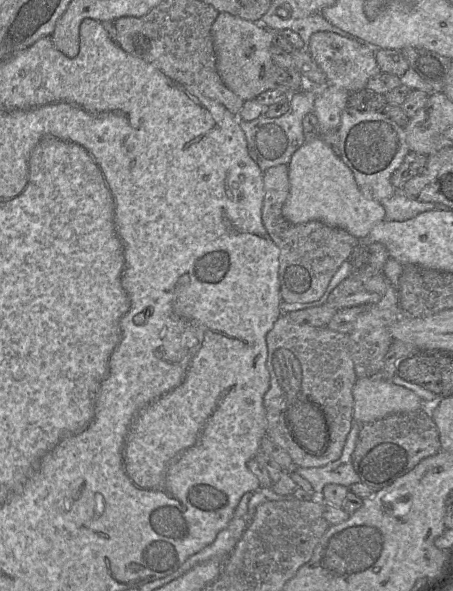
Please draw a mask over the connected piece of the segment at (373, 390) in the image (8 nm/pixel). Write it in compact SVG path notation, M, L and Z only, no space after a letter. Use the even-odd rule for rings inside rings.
M379 372L358 378L353 386L353 399L353 420L358 423L427 408L427 403L416 393L380 378Z

